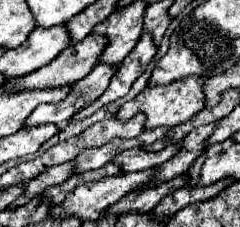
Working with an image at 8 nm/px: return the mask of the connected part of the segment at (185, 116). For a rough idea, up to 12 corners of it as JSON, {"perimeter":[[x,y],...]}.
{"perimeter":[[202,78],[146,86],[118,120],[174,128],[204,108]]}

